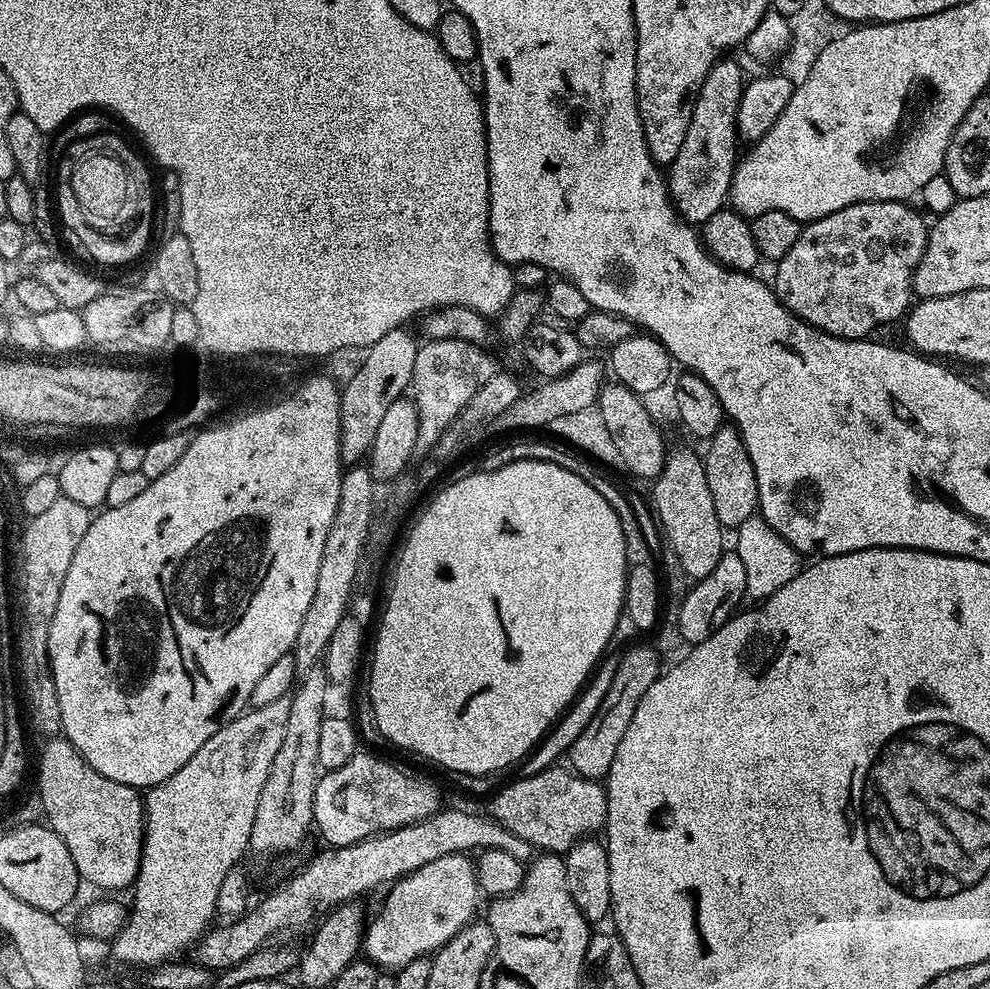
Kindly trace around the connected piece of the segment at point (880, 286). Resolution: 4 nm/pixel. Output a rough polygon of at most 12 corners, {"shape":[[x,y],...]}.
{"shape":[[898,200],[805,223],[776,296],[843,340],[913,303],[929,225]]}

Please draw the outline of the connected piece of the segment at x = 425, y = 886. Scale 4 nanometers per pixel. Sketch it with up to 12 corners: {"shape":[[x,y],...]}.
{"shape":[[469,853],[396,880],[362,950],[400,971],[477,915]]}

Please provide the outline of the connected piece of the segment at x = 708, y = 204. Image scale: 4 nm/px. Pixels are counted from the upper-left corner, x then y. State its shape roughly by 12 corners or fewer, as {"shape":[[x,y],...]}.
{"shape":[[717,60],[666,172],[679,216],[729,203],[743,66]]}

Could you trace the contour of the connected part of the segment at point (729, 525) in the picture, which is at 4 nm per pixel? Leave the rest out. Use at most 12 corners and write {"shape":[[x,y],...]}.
{"shape":[[735,426],[707,437],[720,527],[757,515],[758,478]]}

